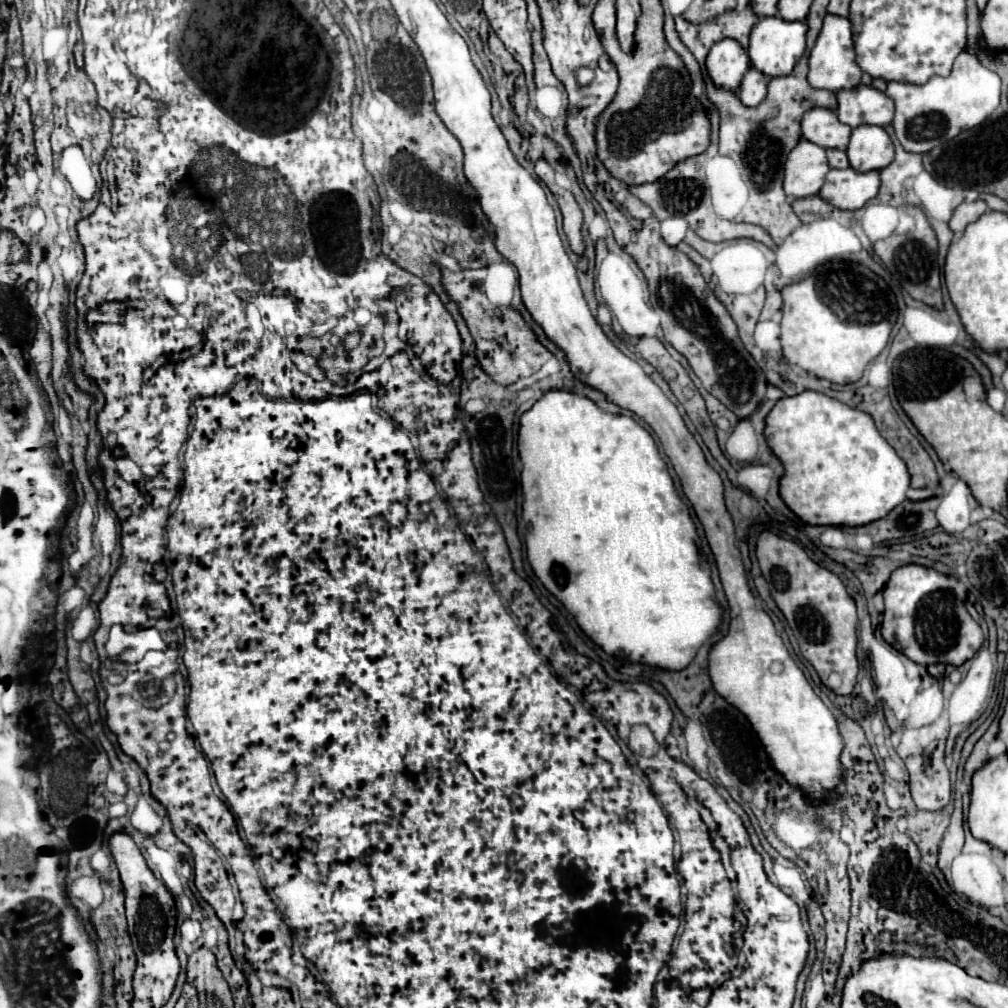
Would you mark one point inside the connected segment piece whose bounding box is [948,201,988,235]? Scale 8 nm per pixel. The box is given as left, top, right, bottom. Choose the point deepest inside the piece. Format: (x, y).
(966, 213)

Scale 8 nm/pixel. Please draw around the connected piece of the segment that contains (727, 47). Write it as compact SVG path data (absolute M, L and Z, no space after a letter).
M724 39L724 43L716 43L706 57L706 71L712 83L724 91L738 91L744 73L750 69L750 59L740 43L732 43L732 39Z

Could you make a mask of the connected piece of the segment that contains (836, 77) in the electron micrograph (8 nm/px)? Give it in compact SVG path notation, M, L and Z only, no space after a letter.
M826 15L824 27L810 51L808 59L810 71L808 71L808 83L814 89L828 89L828 91L840 91L840 89L854 89L860 85L862 71L854 61L854 51L852 51L852 27L848 19L836 17L836 15Z

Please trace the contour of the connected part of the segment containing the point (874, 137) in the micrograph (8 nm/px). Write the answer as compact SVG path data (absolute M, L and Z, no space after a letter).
M860 125L852 129L846 155L854 171L880 171L892 163L894 145L882 127Z

